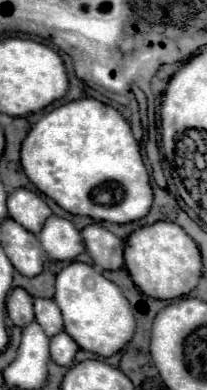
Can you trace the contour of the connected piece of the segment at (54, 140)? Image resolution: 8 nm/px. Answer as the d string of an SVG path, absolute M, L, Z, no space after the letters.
M79 98L47 112L23 140L21 166L43 194L71 214L127 224L145 218L153 204L149 172L127 120L95 98Z

